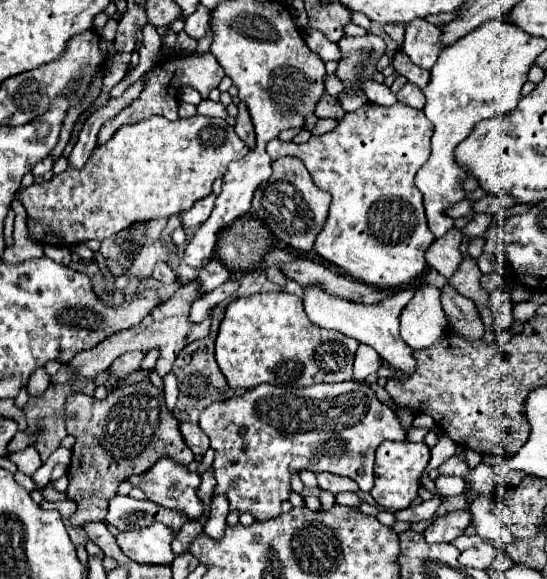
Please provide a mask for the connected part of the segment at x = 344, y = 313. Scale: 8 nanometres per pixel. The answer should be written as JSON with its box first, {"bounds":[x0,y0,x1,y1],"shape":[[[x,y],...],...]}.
{"bounds":[305,286,417,378],"shape":[[[309,286],[305,288],[305,312],[309,316],[309,320],[313,324],[317,324],[319,328],[327,328],[327,330],[337,330],[349,338],[355,338],[361,344],[369,344],[373,350],[377,350],[377,354],[383,360],[383,366],[379,368],[377,374],[384,378],[409,378],[415,372],[415,358],[413,358],[413,350],[409,346],[405,346],[405,342],[399,336],[399,316],[403,312],[403,308],[411,302],[413,294],[417,288],[407,288],[407,290],[399,290],[397,294],[393,294],[391,298],[373,304],[373,306],[365,306],[365,304],[355,304],[337,296],[329,296],[325,294],[321,288],[317,286]]]}

